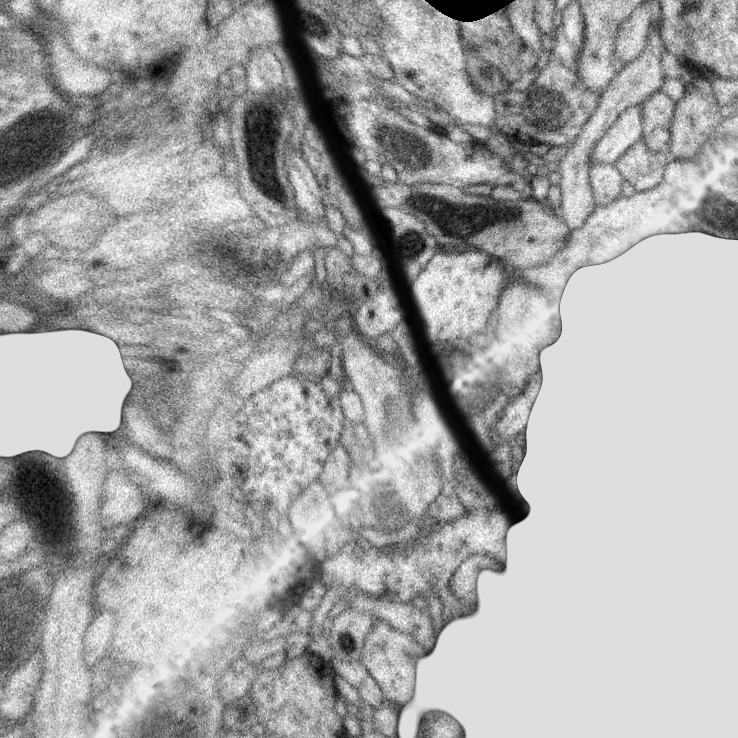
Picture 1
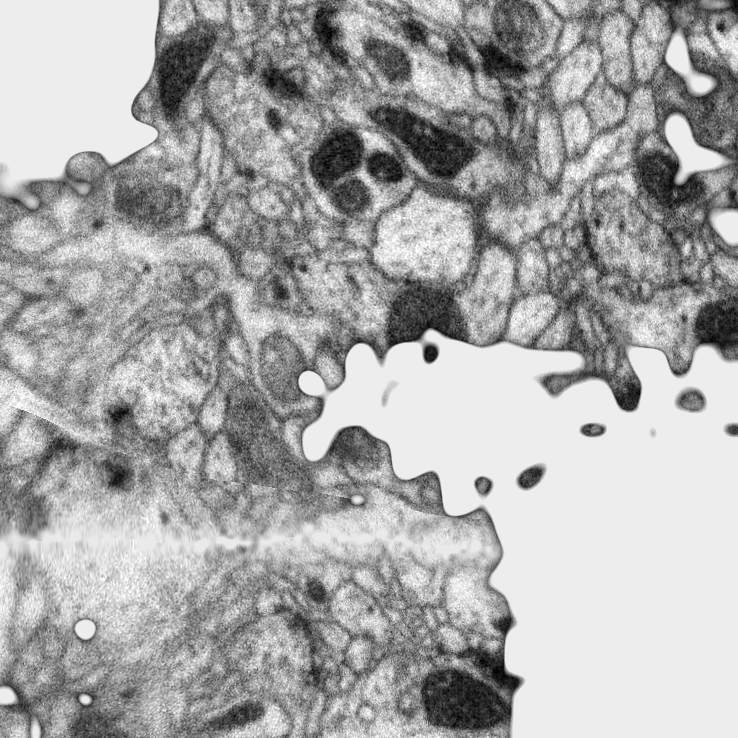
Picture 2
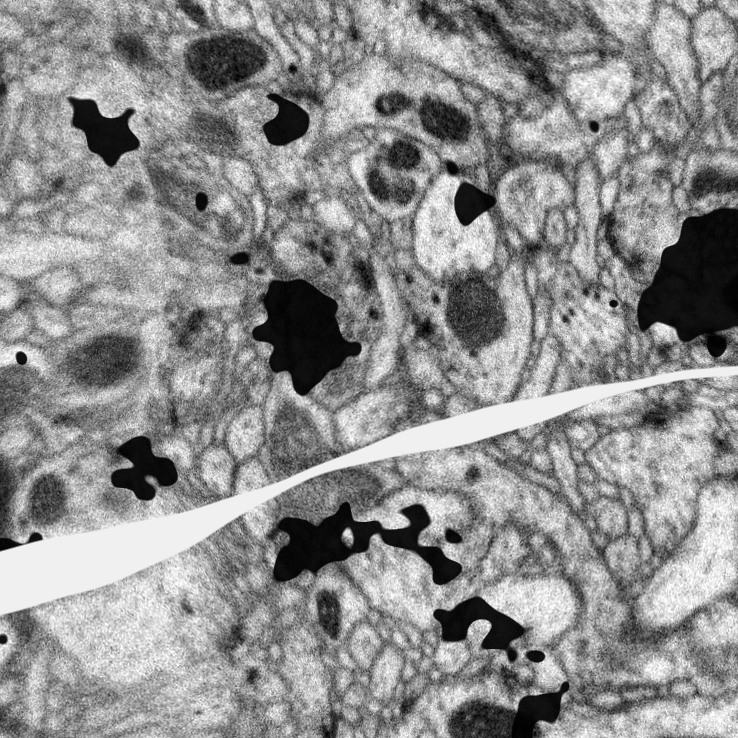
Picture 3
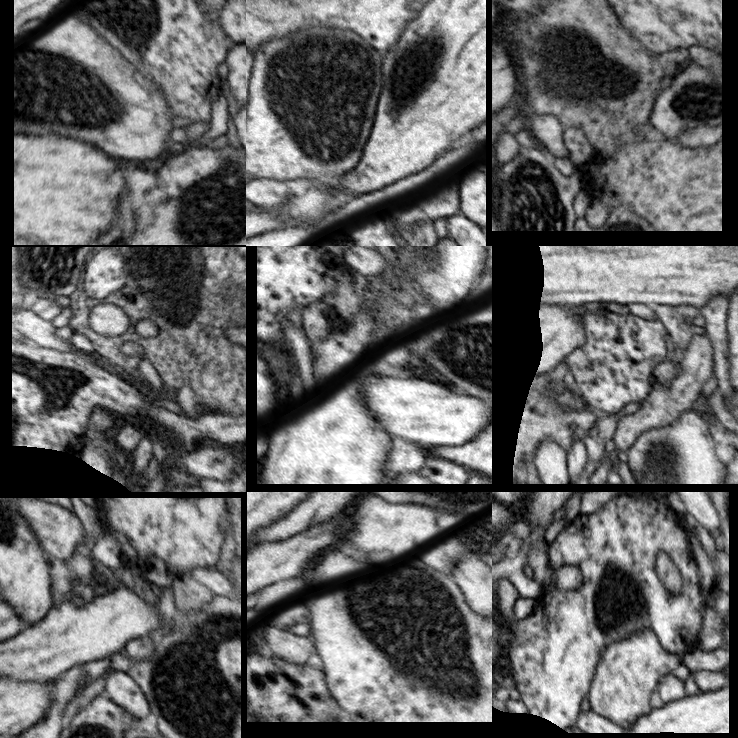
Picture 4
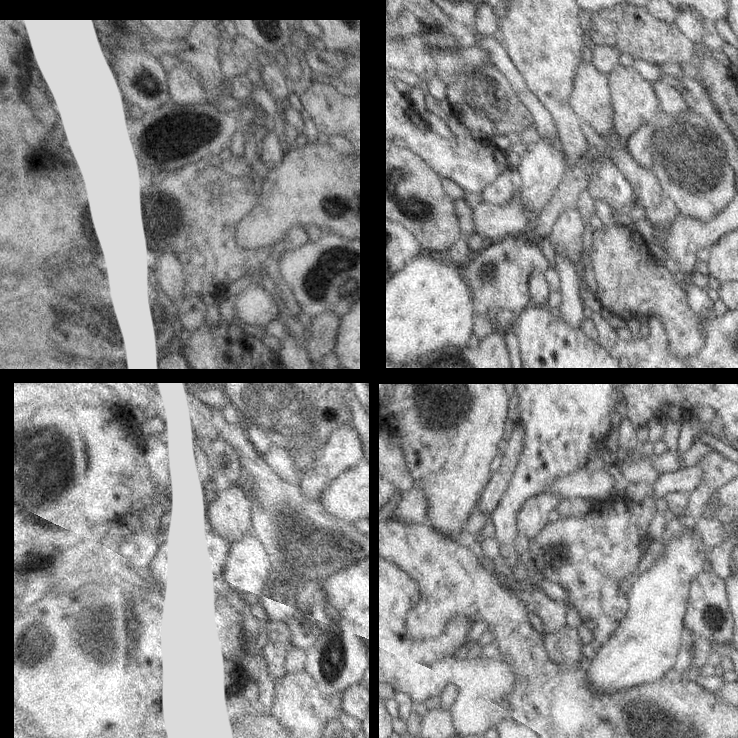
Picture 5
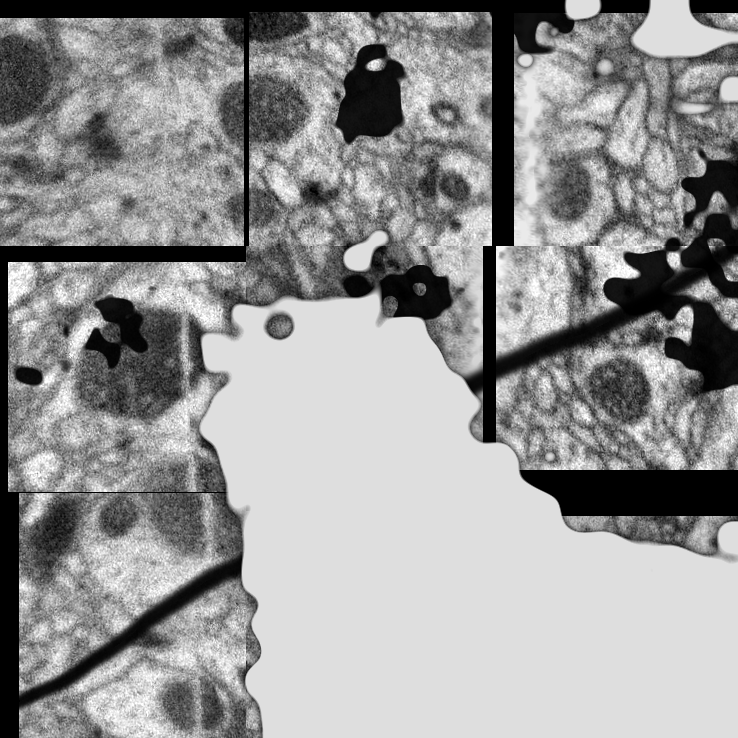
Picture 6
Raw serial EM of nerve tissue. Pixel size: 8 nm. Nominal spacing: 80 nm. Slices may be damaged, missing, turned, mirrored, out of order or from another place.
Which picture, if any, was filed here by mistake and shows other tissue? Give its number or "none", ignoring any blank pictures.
4

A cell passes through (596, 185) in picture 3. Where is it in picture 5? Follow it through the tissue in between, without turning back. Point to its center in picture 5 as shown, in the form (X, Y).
(573, 310)

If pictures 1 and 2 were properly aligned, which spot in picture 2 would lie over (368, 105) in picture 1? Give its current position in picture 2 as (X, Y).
(347, 10)

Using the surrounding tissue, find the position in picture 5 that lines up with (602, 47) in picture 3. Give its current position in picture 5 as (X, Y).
(534, 118)

